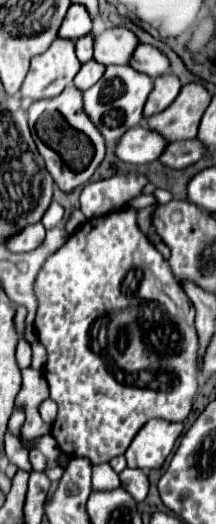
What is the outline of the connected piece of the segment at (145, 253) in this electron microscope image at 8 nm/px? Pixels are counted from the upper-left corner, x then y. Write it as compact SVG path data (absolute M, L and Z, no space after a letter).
M130 209L114 211L108 215L102 215L98 219L88 219L78 233L70 235L68 241L52 253L42 269L38 271L38 277L34 281L34 295L38 301L38 311L36 311L36 321L34 327L38 331L38 341L46 347L48 351L48 363L44 367L46 381L50 385L50 399L56 401L58 405L58 417L52 425L52 437L58 443L58 449L66 453L68 457L86 457L92 461L92 465L102 465L108 463L112 457L122 455L136 433L146 425L150 419L166 419L166 421L184 421L192 409L194 395L198 391L198 333L194 327L194 305L186 297L182 285L176 281L172 275L170 265L166 259L150 245L150 241L140 233L136 225L136 213Z

